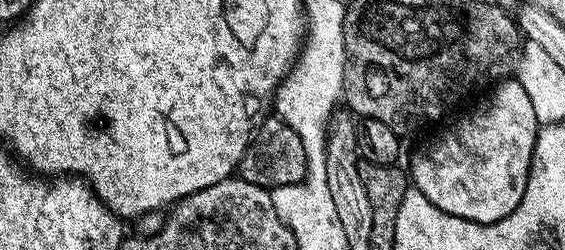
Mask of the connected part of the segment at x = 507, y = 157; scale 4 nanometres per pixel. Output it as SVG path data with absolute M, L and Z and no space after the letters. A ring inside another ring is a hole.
M510 80L500 89L489 110L460 122L460 126L456 126L456 130L452 130L452 134L448 134L448 138L444 138L444 142L440 142L440 146L436 146L436 150L416 166L416 177L412 180L415 189L421 190L426 200L442 208L442 212L482 224L502 220L514 212L526 192L530 152L536 147L537 130L534 107L529 106L526 88L518 80Z

